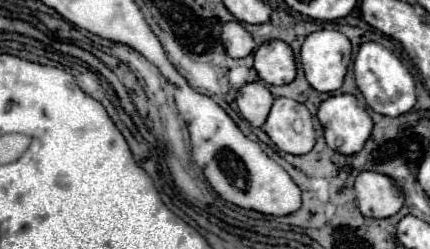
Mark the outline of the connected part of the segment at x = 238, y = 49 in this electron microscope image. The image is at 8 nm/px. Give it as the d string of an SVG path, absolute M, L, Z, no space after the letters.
M230 21L224 25L222 43L226 47L226 53L234 59L242 59L242 57L250 55L256 47L252 35L238 21Z

